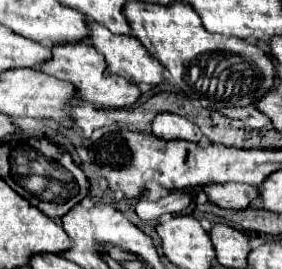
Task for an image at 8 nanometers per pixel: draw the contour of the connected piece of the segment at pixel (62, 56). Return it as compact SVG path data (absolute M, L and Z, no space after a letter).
M82 43L54 45L52 47L52 59L38 65L38 69L44 71L46 75L54 75L62 81L74 83L76 89L78 89L78 97L82 97L82 101L102 105L102 107L108 107L108 109L128 109L142 95L140 87L136 83L130 83L128 79L122 79L118 75L108 75L104 57L92 45L86 45L86 43L84 45Z

